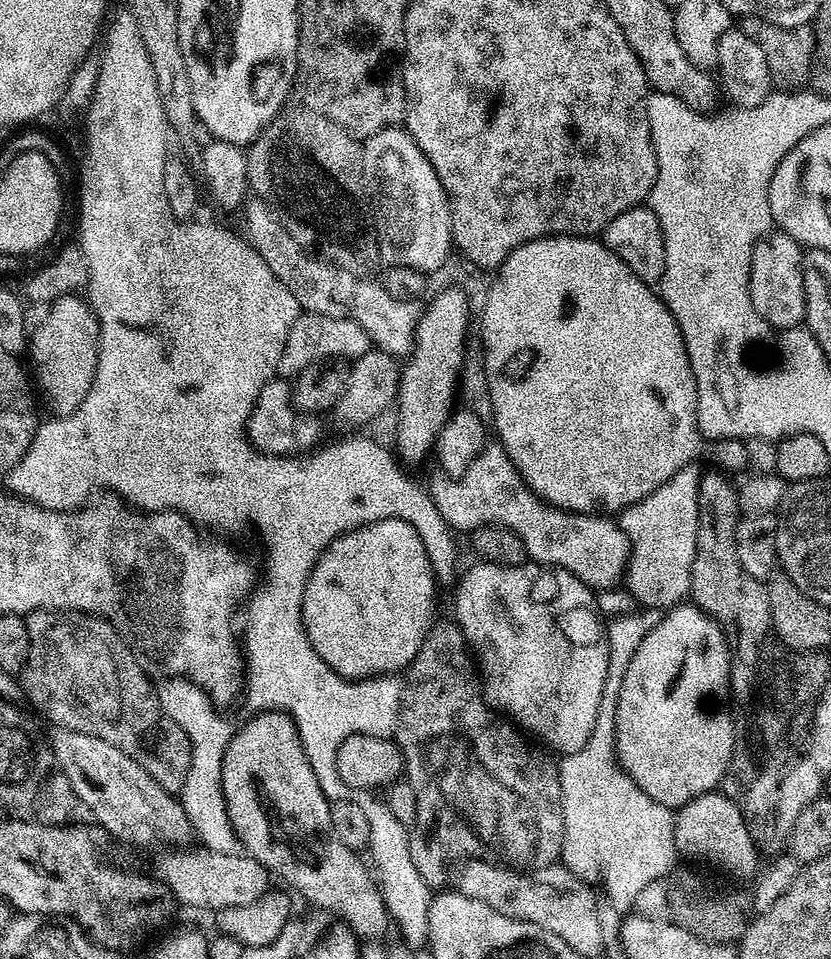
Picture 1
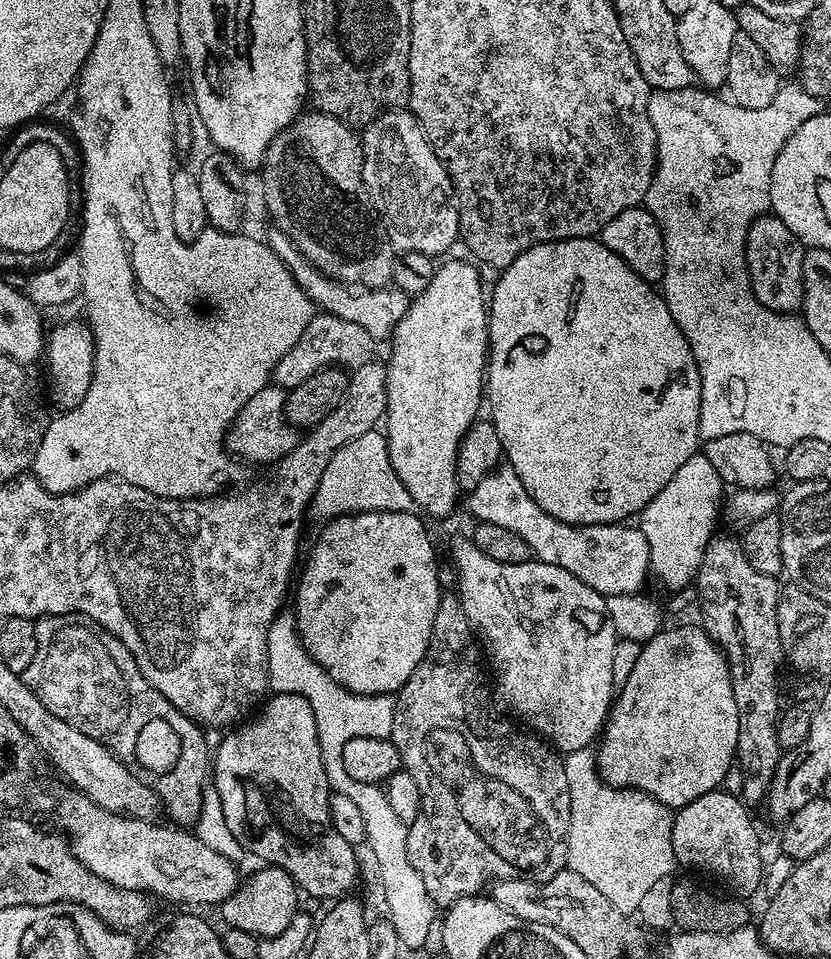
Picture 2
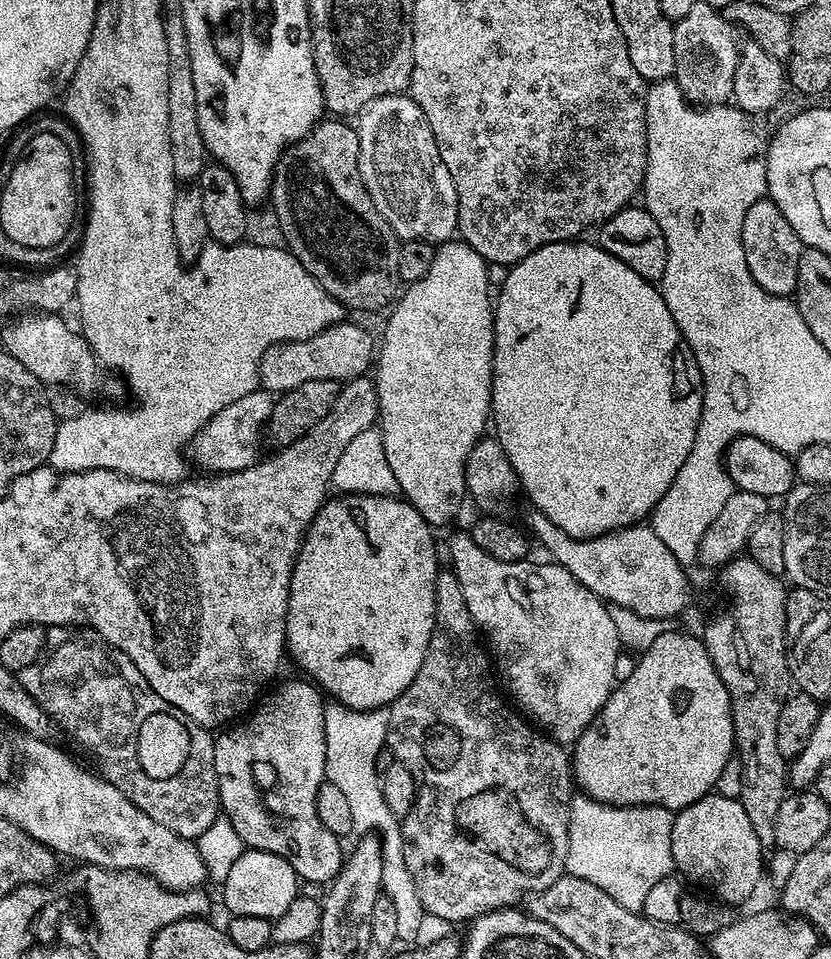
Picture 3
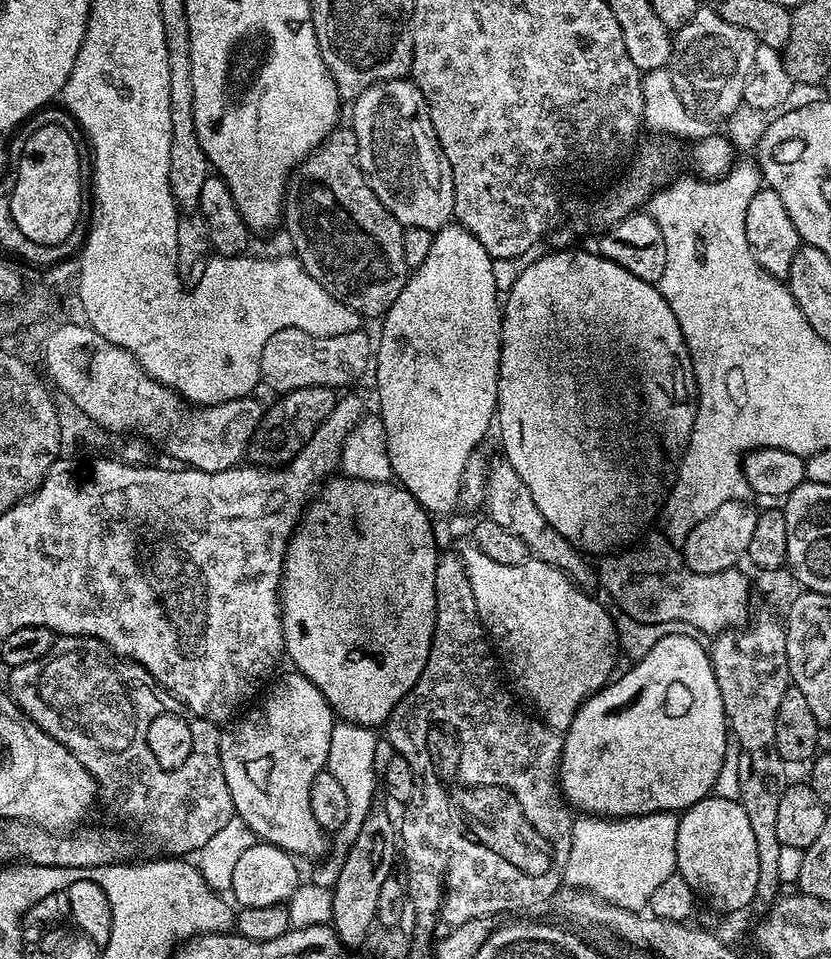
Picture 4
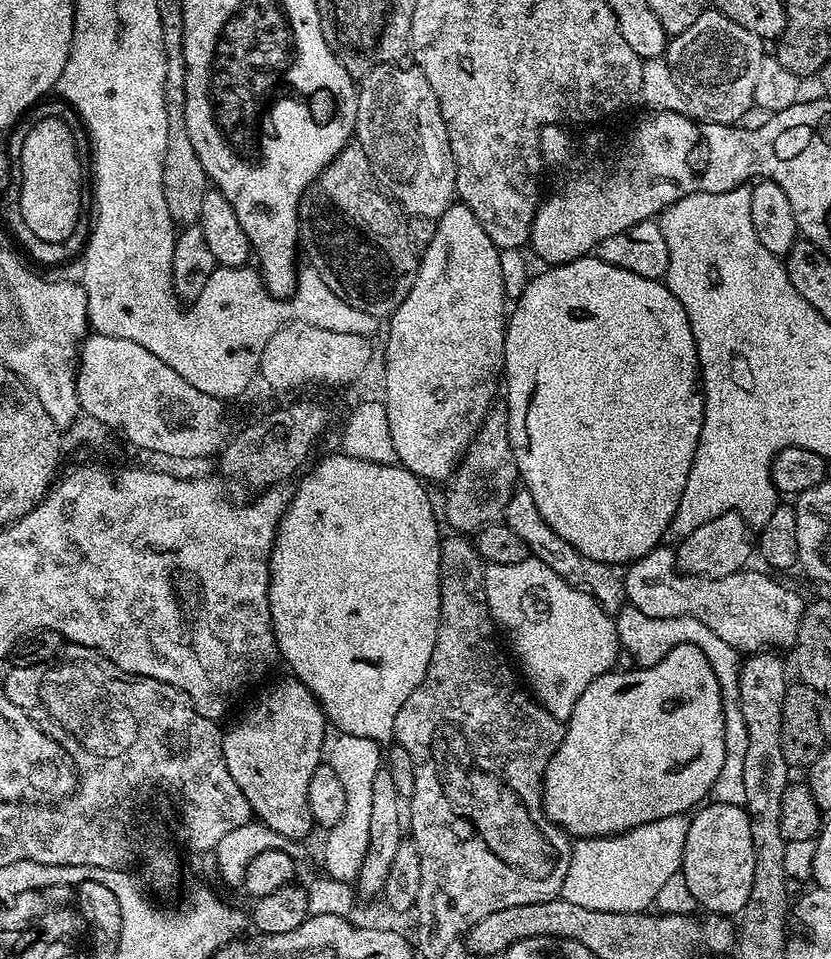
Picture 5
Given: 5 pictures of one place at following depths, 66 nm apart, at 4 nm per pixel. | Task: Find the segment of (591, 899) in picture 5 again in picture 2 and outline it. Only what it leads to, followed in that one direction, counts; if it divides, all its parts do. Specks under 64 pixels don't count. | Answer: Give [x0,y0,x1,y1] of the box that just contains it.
[564,747,678,913]

